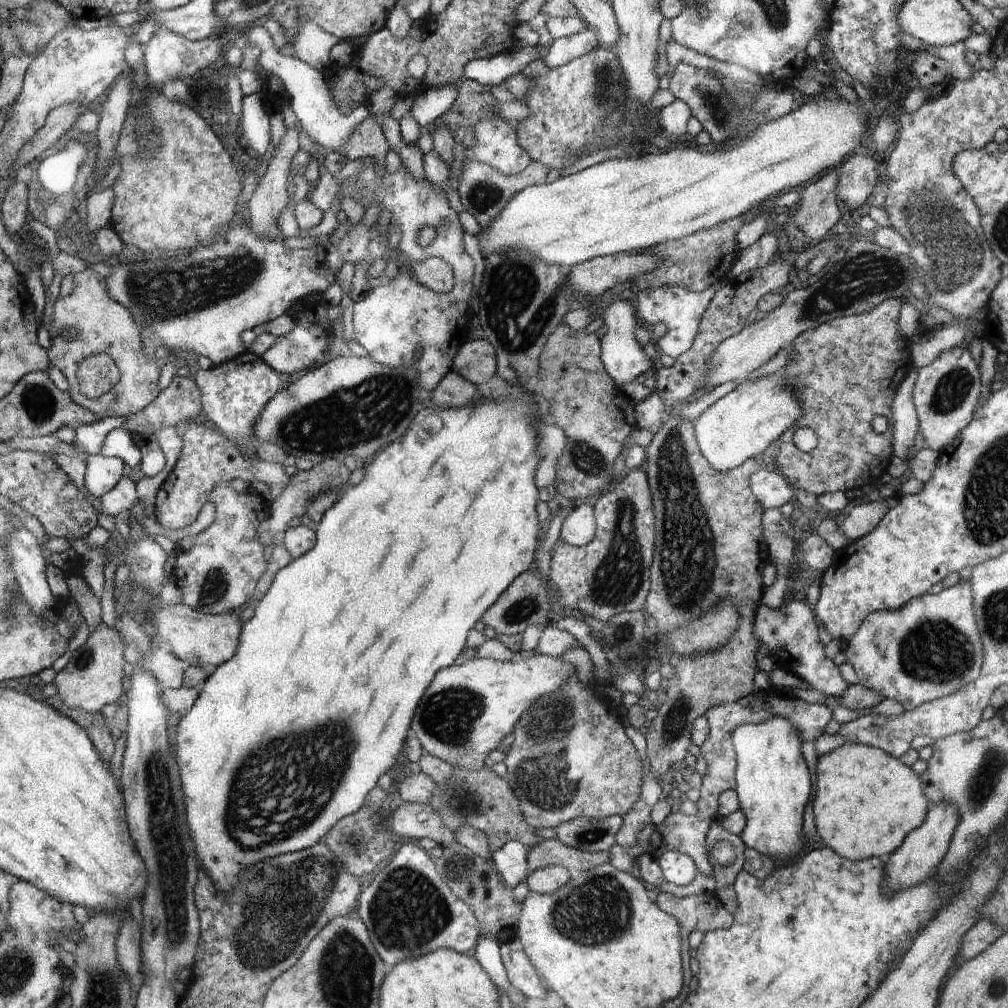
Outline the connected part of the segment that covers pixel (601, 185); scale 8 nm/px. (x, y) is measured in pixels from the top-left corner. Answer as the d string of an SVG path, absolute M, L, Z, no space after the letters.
M833 90L828 91L821 96L821 99L815 99L809 101L808 104L804 104L801 108L795 107L790 114L784 115L782 118L775 119L774 121L768 121L767 124L762 124L754 130L754 134L748 135L746 140L740 142L738 146L730 148L730 150L716 150L716 152L702 152L692 146L683 146L681 144L673 145L668 152L664 154L647 153L644 156L624 157L623 159L611 159L604 162L597 163L591 167L587 167L582 171L576 172L570 176L564 176L564 178L553 177L550 182L541 185L532 185L528 188L524 188L515 194L508 204L502 207L502 210L498 212L498 216L490 222L488 228L482 228L476 234L476 238L480 244L480 252L482 256L490 256L494 252L502 252L506 248L518 248L518 250L526 250L530 252L532 256L540 258L540 262L544 264L558 264L558 266L565 266L570 268L571 266L588 262L593 258L614 256L620 253L632 253L632 252L644 252L649 248L654 248L664 242L672 242L684 238L698 230L708 230L720 222L726 222L730 219L740 217L747 210L750 210L758 202L763 200L771 200L775 195L782 194L789 190L799 189L799 185L804 182L810 182L812 178L816 178L820 172L827 172L831 169L836 169L840 164L854 153L854 150L860 147L862 142L862 136L873 125L868 120L869 113L864 106L856 106L850 101L838 96Z

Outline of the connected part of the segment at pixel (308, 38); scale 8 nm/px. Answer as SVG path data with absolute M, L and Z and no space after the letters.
M304 22L294 38L289 41L294 50L294 56L316 68L319 71L325 71L328 67L333 67L330 59L330 50L340 42L348 42L353 49L364 46L370 40L370 36L359 38L342 39L324 32L320 26L314 22Z

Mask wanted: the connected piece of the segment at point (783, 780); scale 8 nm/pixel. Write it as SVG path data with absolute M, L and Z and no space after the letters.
M776 716L762 724L736 726L732 742L737 762L735 791L740 810L746 816L746 828L739 837L746 847L786 862L803 849L804 812L813 790L798 730L788 720Z

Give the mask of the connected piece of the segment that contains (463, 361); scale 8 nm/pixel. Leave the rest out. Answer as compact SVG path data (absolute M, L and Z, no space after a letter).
M488 340L468 341L457 350L452 360L452 371L460 374L464 380L478 385L488 382L494 374L497 374L496 352Z

